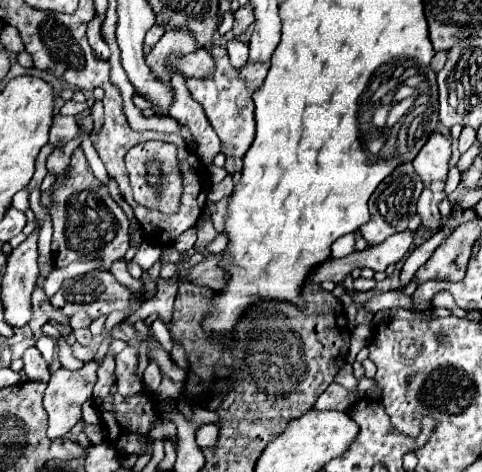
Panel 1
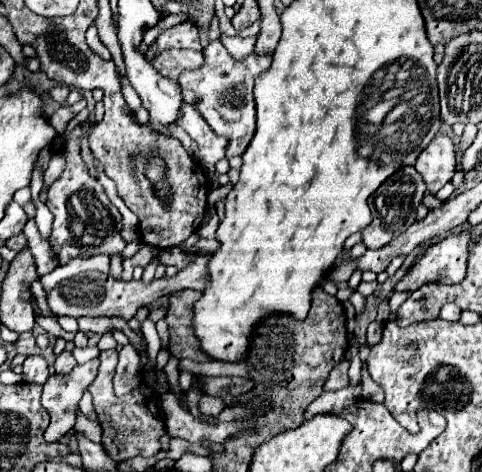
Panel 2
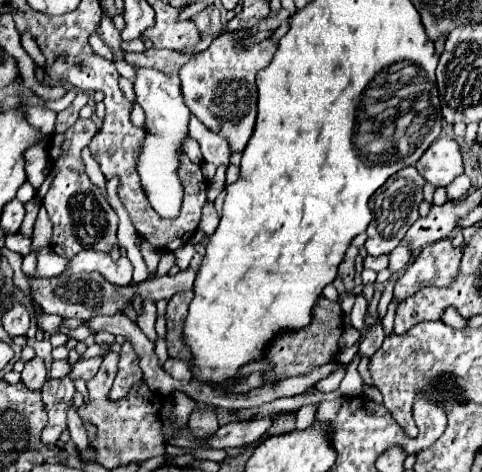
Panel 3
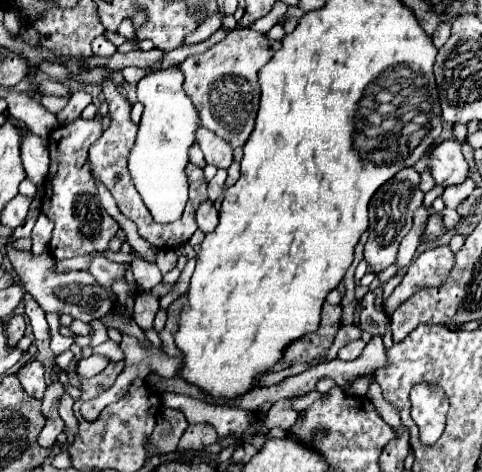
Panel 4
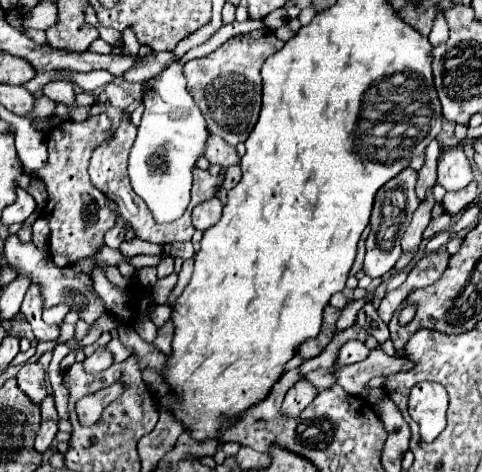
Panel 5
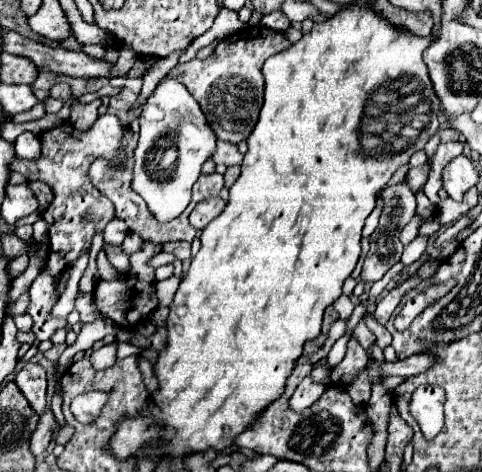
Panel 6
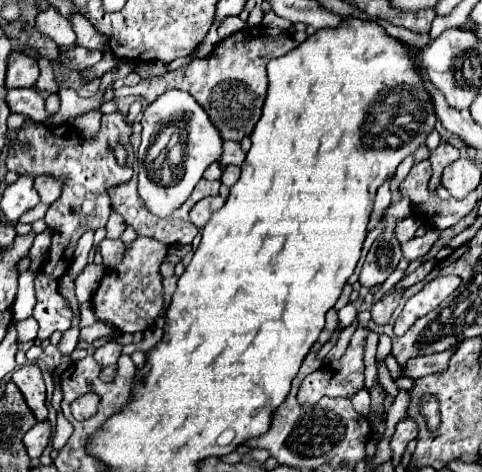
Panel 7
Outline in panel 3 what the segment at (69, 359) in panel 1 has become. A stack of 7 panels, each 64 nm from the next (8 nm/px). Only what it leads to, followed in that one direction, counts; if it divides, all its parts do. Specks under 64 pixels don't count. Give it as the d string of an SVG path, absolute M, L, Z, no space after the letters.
M68 359L55 360L50 369L51 378L63 378L68 375L71 370Z

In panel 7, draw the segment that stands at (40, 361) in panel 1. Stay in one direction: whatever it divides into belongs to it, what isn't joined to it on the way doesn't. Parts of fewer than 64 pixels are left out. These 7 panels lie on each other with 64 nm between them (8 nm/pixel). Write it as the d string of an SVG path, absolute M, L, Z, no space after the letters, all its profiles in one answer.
M26 364L12 374L12 382L24 394L24 398L26 398L30 410L34 412L36 420L44 420L48 416L48 410L44 404L46 386L42 380L42 370L36 364Z

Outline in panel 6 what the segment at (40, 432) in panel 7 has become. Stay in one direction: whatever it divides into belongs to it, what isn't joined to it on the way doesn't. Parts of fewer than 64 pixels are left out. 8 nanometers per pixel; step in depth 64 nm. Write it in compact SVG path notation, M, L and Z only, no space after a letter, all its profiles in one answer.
M46 408L44 414L40 416L40 422L38 422L36 430L30 436L30 450L32 450L34 456L40 456L48 448L48 444L52 442L54 430L56 430L56 418L54 418L52 410Z

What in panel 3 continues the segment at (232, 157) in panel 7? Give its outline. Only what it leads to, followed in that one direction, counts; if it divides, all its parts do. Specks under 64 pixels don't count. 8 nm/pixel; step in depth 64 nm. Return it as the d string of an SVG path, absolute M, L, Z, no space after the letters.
M190 116L188 134L194 136L194 140L198 140L202 154L204 154L204 162L212 162L216 166L228 164L228 158L230 158L228 140L214 134L212 130L208 130L196 116Z

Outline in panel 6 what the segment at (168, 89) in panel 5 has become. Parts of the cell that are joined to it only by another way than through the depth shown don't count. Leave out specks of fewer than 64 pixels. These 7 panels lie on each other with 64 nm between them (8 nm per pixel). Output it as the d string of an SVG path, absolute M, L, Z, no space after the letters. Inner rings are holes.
M168 76L168 80L162 80L146 100L140 114L140 138L134 150L132 174L132 188L144 198L148 210L158 222L170 222L186 210L192 184L198 180L204 160L212 156L212 148L216 148L216 136L208 126L198 102L176 78ZM158 140L166 140L170 146L160 148ZM170 148L176 148L178 160L164 160Z

